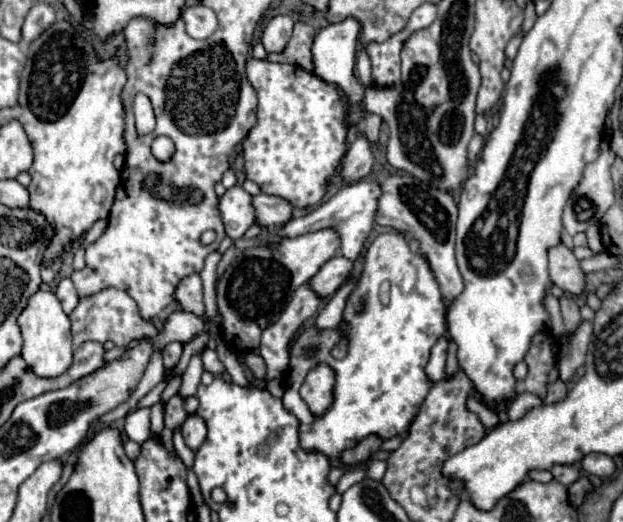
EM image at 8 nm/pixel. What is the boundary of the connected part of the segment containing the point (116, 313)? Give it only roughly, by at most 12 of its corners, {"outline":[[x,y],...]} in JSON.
{"outline":[[119,288],[79,300],[73,346],[127,346],[158,329]]}

